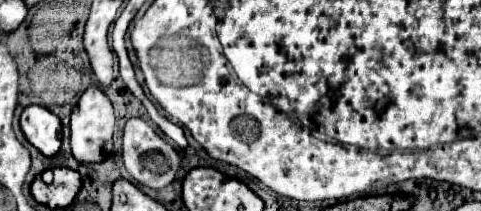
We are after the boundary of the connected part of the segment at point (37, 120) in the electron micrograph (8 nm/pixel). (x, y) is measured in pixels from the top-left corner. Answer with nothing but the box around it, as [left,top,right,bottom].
[21,106,61,156]

